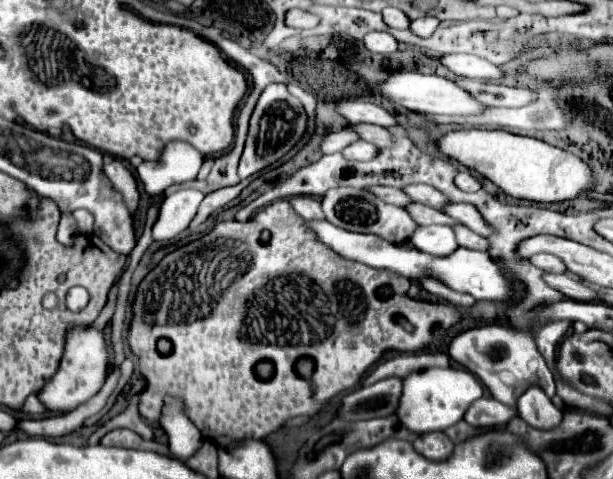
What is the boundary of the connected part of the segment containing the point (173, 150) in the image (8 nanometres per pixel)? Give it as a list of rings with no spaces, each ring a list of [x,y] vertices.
[[[186,142],[166,144],[160,160],[142,162],[136,168],[138,180],[142,182],[146,194],[160,196],[168,186],[194,180],[204,158],[202,154]]]

